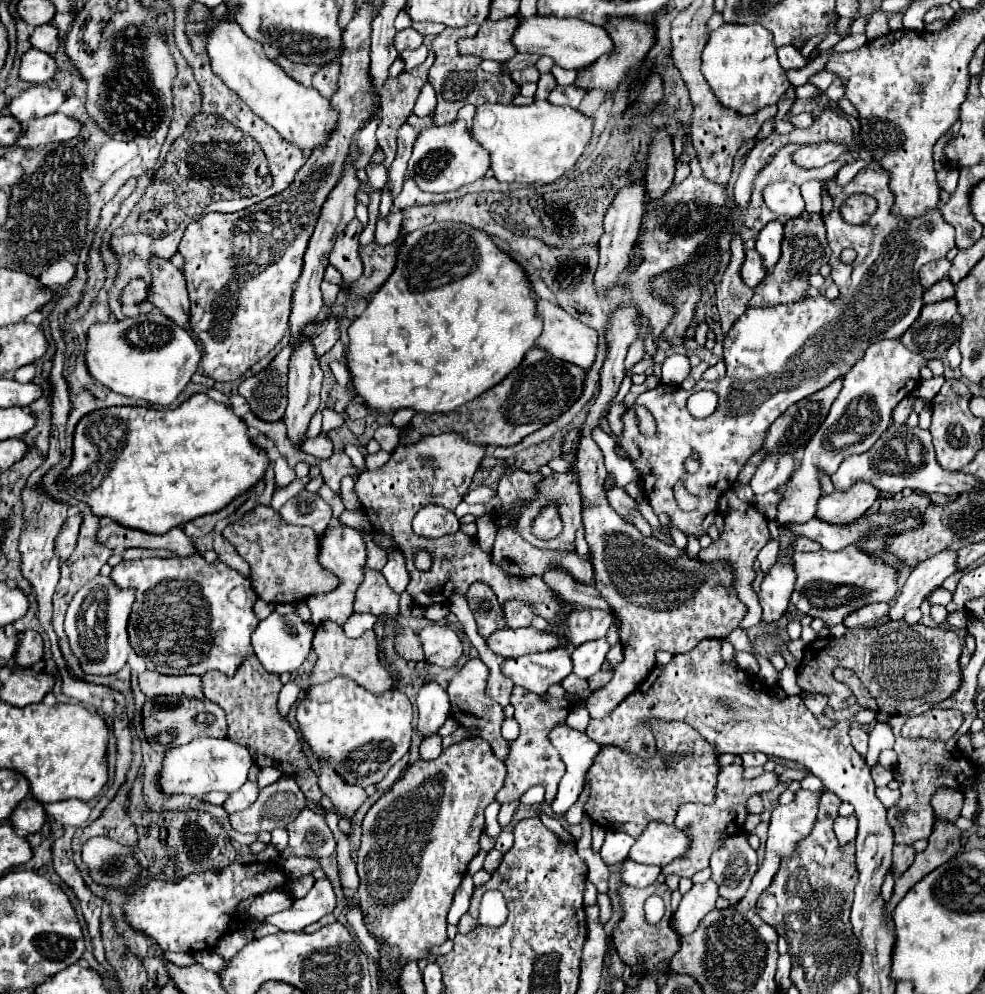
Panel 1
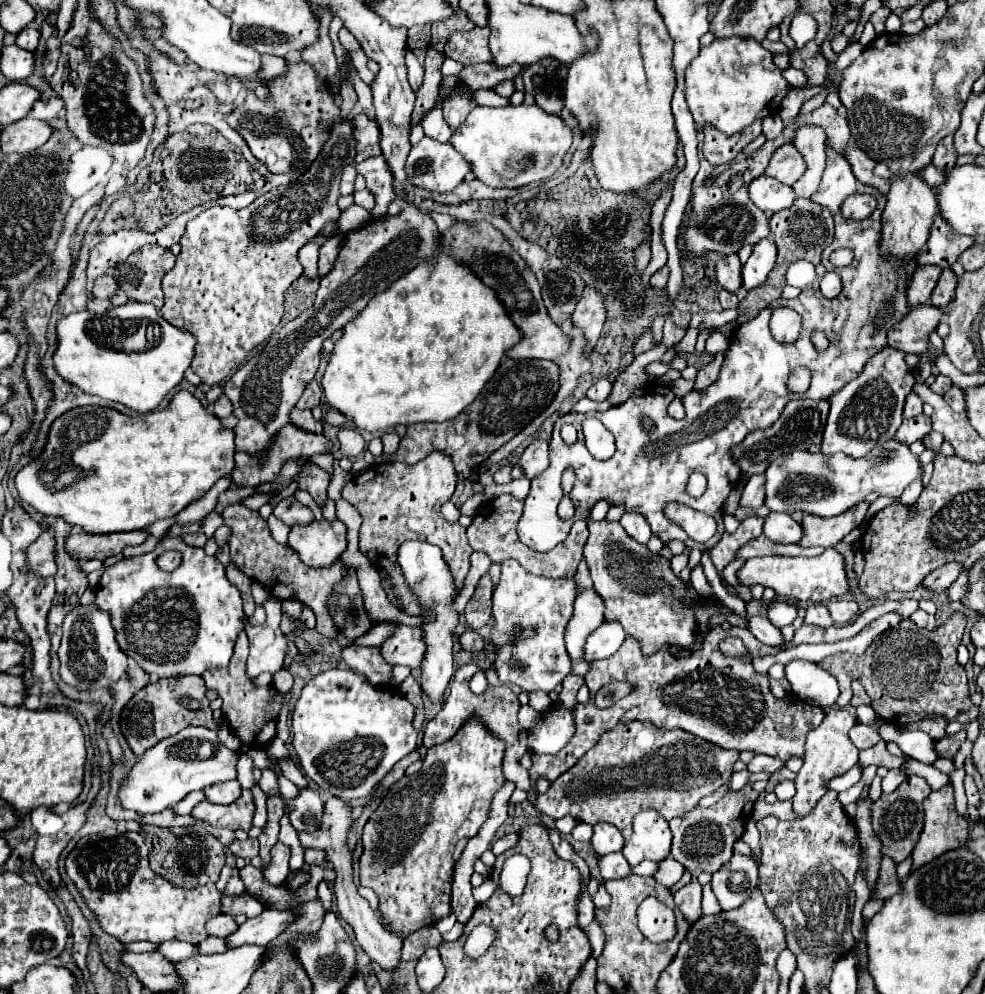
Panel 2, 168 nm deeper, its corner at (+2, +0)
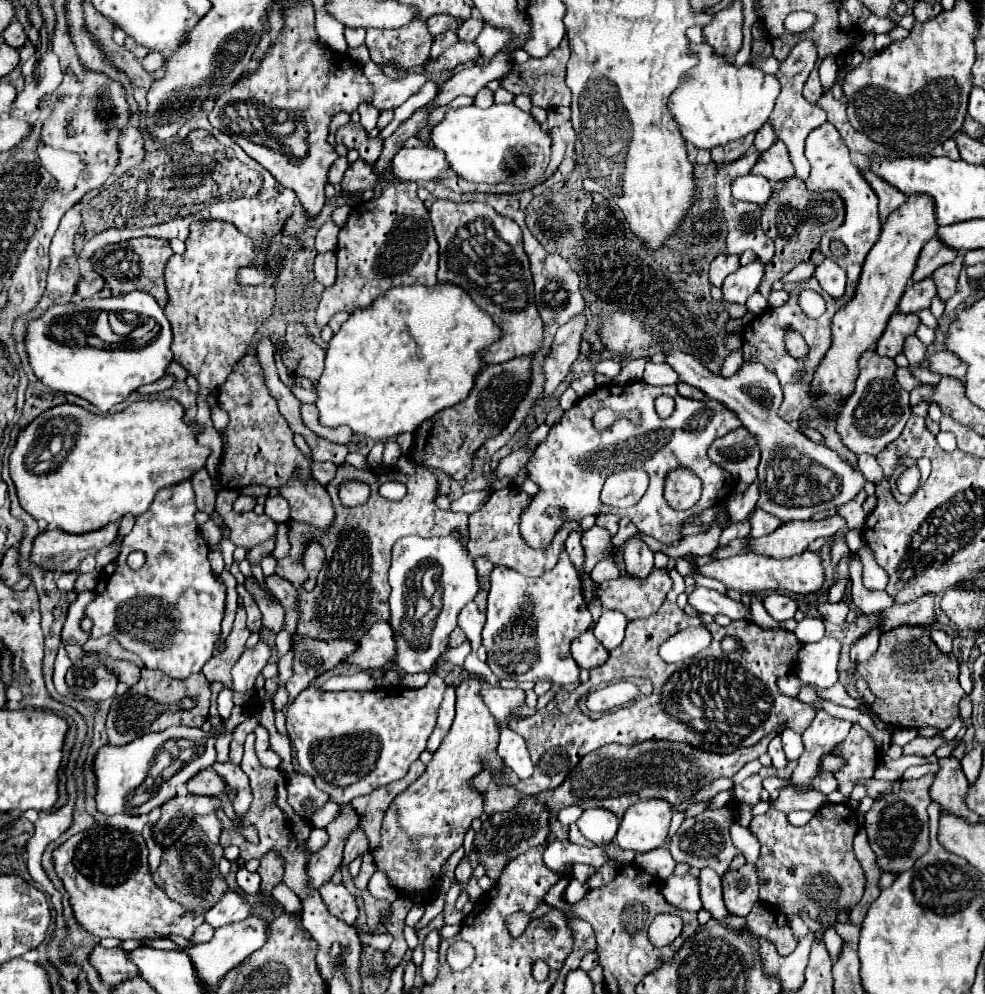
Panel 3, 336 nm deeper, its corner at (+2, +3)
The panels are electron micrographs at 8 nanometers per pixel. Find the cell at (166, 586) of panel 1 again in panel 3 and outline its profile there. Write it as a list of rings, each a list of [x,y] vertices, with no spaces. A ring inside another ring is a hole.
[[[190,481],[162,489],[152,507],[136,517],[134,529],[122,541],[120,557],[102,569],[96,585],[96,597],[86,607],[86,615],[92,619],[92,637],[110,633],[124,649],[136,653],[144,667],[158,669],[176,679],[186,679],[192,673],[200,673],[204,663],[210,661],[216,641],[220,639],[220,623],[226,611],[226,585],[218,581],[210,567],[208,545],[200,537],[200,529],[194,521],[196,511]],[[134,549],[146,553],[146,563],[138,571],[124,567],[128,553]]]

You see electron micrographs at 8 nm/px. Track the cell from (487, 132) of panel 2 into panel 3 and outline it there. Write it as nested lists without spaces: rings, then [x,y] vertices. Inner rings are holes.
[[[514,103],[492,105],[488,109],[476,105],[452,109],[446,119],[432,129],[432,141],[436,149],[446,153],[452,171],[474,183],[534,183],[548,167],[552,149],[550,133]],[[516,149],[526,151],[522,165],[516,157],[510,157]]]

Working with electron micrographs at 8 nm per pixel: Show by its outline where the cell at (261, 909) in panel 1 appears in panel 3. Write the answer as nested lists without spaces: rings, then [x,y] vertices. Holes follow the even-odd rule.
[[[228,889],[224,897],[218,901],[218,905],[214,905],[210,913],[206,913],[206,923],[210,923],[212,927],[222,927],[232,921],[246,919],[248,915],[250,915],[250,903],[240,893]]]

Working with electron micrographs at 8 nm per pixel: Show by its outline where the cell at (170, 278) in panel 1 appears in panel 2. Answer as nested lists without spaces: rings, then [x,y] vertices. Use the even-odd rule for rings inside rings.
[[[146,244],[116,264],[116,280],[128,298],[150,302],[158,310],[164,304],[160,280],[174,266],[176,256],[158,244]]]

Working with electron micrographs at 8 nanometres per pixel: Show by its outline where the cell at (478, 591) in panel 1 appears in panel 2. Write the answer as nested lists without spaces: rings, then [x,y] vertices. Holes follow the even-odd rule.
[[[484,574],[476,586],[474,596],[470,598],[470,602],[466,604],[464,610],[464,618],[466,624],[474,630],[486,626],[490,622],[490,596],[492,596],[492,580],[488,574]]]

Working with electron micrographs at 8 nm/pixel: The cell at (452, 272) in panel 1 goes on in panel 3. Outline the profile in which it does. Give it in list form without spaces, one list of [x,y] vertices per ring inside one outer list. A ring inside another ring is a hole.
[[[436,283],[434,287],[424,287],[424,285],[408,285],[408,287],[394,287],[388,289],[382,297],[378,297],[370,307],[366,309],[356,309],[350,319],[340,327],[340,331],[332,337],[328,349],[326,349],[326,367],[322,377],[316,383],[316,391],[318,391],[318,413],[320,413],[320,421],[322,425],[328,427],[338,427],[348,425],[354,433],[370,437],[370,439],[392,439],[400,433],[406,431],[414,431],[422,421],[434,417],[436,413],[440,413],[442,409],[448,409],[450,405],[456,405],[460,401],[464,401],[470,395],[470,389],[474,387],[474,381],[478,379],[480,369],[484,369],[484,361],[482,361],[482,349],[486,349],[486,345],[492,345],[494,341],[498,341],[498,337],[502,337],[502,329],[498,329],[498,325],[494,325],[494,319],[484,311],[478,309],[478,305],[474,305],[472,297],[460,287],[460,285],[448,285],[448,283]]]

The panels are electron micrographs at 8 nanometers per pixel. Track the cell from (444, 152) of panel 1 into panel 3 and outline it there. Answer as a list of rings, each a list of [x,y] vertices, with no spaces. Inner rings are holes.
[[[428,145],[402,147],[392,159],[392,171],[404,181],[432,181],[438,179],[450,165],[444,153]]]

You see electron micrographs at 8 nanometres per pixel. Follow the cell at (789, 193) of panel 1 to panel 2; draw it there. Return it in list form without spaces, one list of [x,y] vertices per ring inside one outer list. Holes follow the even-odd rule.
[[[758,176],[748,184],[750,200],[764,210],[766,214],[774,214],[782,208],[790,208],[794,202],[794,190],[770,176]]]

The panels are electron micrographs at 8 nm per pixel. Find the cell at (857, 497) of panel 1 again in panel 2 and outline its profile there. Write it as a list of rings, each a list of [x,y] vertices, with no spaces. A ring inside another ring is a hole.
[[[856,504],[854,508],[846,510],[844,514],[838,514],[834,518],[820,518],[814,514],[806,514],[802,518],[802,538],[796,542],[798,546],[824,546],[830,548],[838,544],[850,530],[858,528],[864,520],[868,510],[868,504]]]

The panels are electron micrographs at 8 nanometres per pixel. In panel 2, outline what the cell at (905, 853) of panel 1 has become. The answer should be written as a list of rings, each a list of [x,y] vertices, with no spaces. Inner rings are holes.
[[[886,856],[880,860],[878,870],[878,882],[874,884],[874,900],[886,900],[886,896],[892,896],[898,892],[898,878],[896,878],[896,864],[892,860],[886,860]]]

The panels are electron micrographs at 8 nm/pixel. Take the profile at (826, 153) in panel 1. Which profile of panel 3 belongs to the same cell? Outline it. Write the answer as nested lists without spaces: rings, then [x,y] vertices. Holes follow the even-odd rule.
[[[776,141],[768,151],[762,153],[750,173],[764,175],[770,181],[784,181],[794,177],[794,167],[786,153],[786,145],[782,145],[782,141]]]

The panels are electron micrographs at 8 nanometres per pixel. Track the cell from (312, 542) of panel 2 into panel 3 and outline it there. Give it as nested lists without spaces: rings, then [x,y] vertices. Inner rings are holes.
[[[296,477],[280,487],[282,497],[288,499],[290,503],[290,519],[300,521],[300,523],[310,523],[318,527],[320,531],[328,533],[332,523],[334,523],[334,507],[330,501],[330,495],[322,485],[318,485],[314,479],[312,481],[298,481]]]

